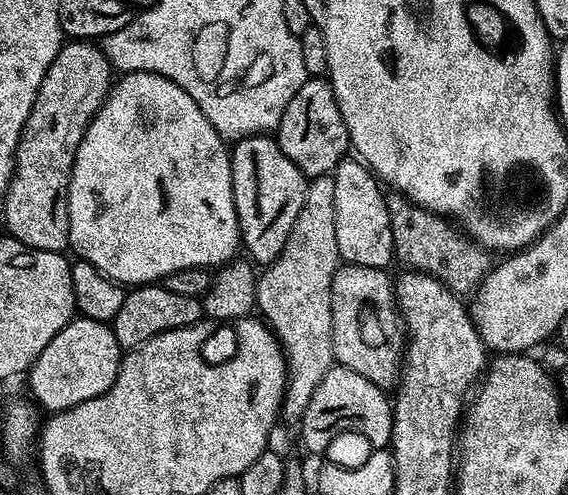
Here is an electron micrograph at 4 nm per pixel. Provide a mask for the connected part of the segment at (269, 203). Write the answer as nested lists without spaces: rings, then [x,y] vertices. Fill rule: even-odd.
[[[271,134],[236,140],[230,153],[233,202],[237,210],[242,251],[247,251],[252,257],[247,256],[256,265],[272,264],[277,254],[285,250],[285,238],[289,238],[289,230],[293,230],[293,222],[301,211],[301,202],[305,202],[308,177],[297,170],[292,160],[285,158],[278,139]]]

